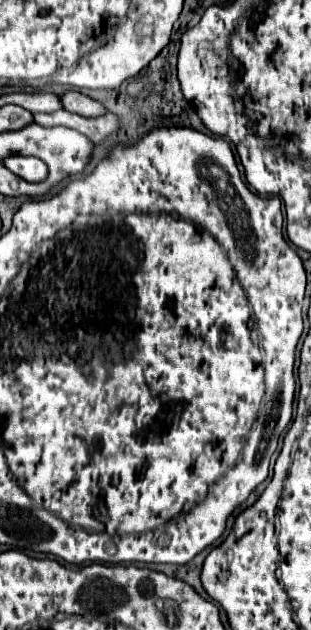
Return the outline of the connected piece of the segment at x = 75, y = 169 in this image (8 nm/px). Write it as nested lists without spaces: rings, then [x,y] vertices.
[[[42,127],[42,161],[48,165],[48,179],[32,185],[32,197],[46,195],[62,179],[82,173],[90,163],[94,143],[70,127]]]

